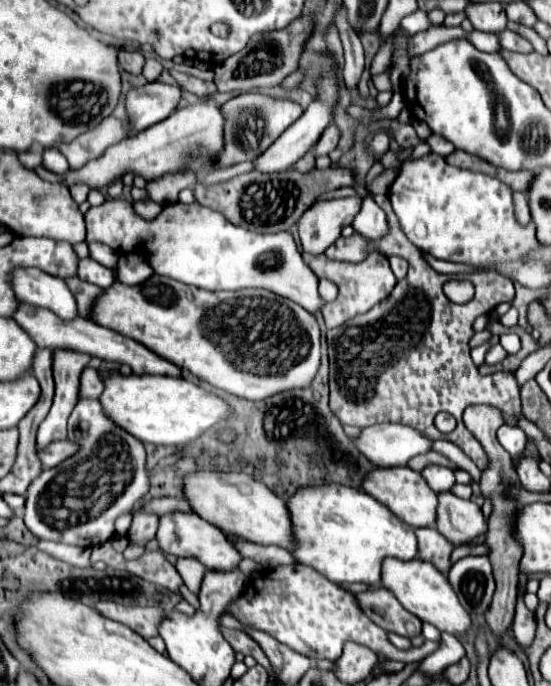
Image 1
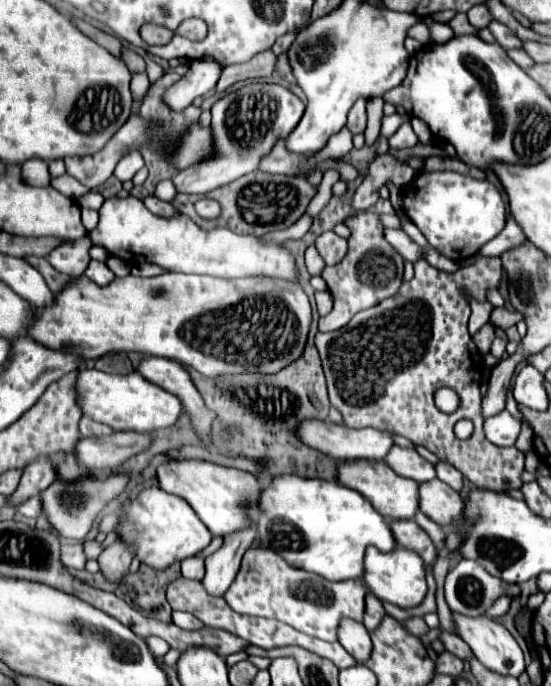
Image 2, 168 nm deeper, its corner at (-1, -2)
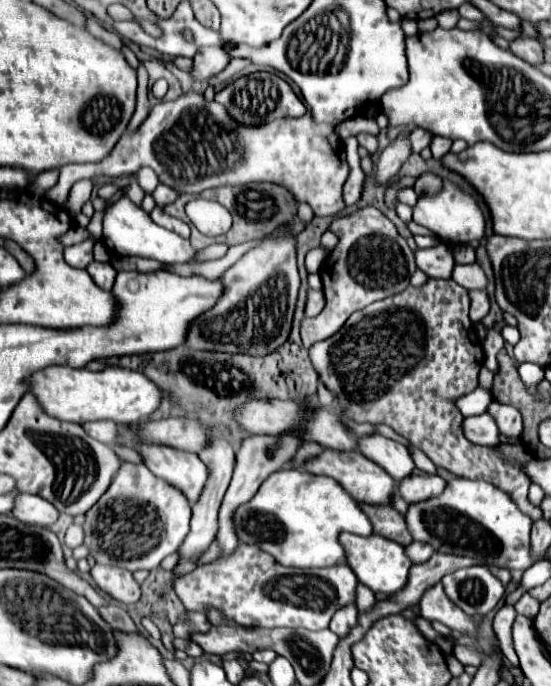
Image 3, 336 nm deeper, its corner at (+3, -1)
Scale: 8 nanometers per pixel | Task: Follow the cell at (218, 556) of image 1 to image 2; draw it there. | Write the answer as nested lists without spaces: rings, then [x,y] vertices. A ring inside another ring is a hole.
[[[148,487],[134,501],[124,505],[124,521],[118,525],[118,533],[124,541],[134,541],[138,545],[136,557],[142,563],[156,569],[198,555],[212,541],[212,533],[198,519],[192,507],[182,497],[170,495],[160,487]]]

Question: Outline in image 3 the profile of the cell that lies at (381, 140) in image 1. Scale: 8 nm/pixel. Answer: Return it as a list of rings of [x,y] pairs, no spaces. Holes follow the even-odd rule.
[[[416,128],[412,134],[410,134],[410,144],[412,144],[412,150],[414,152],[422,152],[426,146],[430,146],[434,134],[422,130],[422,128]]]

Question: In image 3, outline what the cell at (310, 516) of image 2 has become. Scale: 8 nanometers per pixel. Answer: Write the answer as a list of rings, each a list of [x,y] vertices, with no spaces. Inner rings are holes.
[[[296,468],[270,474],[254,498],[234,512],[234,526],[240,542],[258,546],[282,566],[294,568],[326,568],[344,562],[344,548],[338,542],[340,532],[372,534],[368,516],[334,478],[312,476]]]

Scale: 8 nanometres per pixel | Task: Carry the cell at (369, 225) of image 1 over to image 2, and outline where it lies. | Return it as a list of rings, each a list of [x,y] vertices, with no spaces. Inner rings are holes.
[[[384,229],[384,239],[408,261],[416,261],[416,259],[422,259],[422,253],[420,253],[420,247],[402,231],[402,229]]]

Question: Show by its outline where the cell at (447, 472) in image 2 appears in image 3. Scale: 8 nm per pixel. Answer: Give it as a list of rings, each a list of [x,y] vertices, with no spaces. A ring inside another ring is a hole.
[[[408,446],[408,450],[410,450],[410,456],[414,458],[414,464],[422,470],[422,472],[428,472],[428,474],[436,474],[436,466],[434,466],[434,462],[422,452],[422,450],[418,450],[416,446]]]

